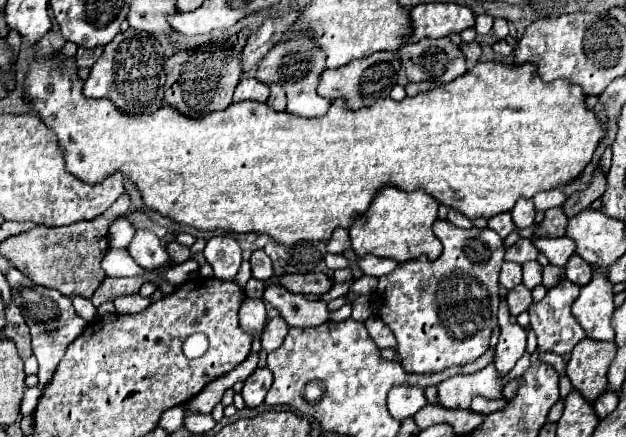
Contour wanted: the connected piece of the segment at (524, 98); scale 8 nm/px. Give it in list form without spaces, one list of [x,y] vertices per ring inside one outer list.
[[[52,54],[46,60],[32,58],[26,66],[26,76],[22,82],[22,90],[26,94],[26,100],[32,104],[38,118],[44,122],[44,126],[56,134],[58,146],[64,152],[64,166],[70,174],[74,174],[76,178],[80,178],[86,184],[98,184],[100,180],[108,178],[108,174],[114,174],[114,172],[126,174],[136,184],[144,206],[158,212],[160,216],[166,216],[182,226],[192,226],[198,230],[268,234],[278,244],[294,244],[298,240],[306,240],[306,242],[324,240],[324,242],[328,242],[328,238],[332,236],[336,226],[350,228],[354,224],[354,220],[360,218],[368,210],[370,198],[386,182],[392,182],[404,190],[426,190],[438,202],[446,204],[448,208],[460,210],[468,218],[478,218],[478,216],[490,218],[490,216],[512,210],[516,200],[522,196],[532,198],[534,194],[538,194],[542,190],[556,188],[560,184],[574,180],[584,170],[584,166],[590,162],[594,148],[598,146],[598,140],[602,138],[600,122],[596,120],[594,112],[584,106],[584,92],[576,84],[568,84],[566,80],[554,80],[550,84],[544,84],[532,64],[522,64],[520,68],[512,68],[510,64],[502,64],[502,62],[478,62],[464,76],[458,76],[456,80],[442,84],[430,92],[418,94],[416,98],[406,96],[400,102],[390,100],[390,98],[382,98],[374,106],[360,108],[360,110],[348,110],[348,108],[344,108],[344,100],[334,100],[332,108],[328,108],[328,112],[318,118],[300,118],[300,116],[288,114],[288,112],[276,112],[268,104],[260,104],[260,102],[236,102],[224,110],[210,112],[208,116],[204,116],[200,120],[192,120],[190,116],[180,116],[180,112],[176,112],[176,108],[172,108],[168,104],[162,104],[152,114],[126,114],[126,112],[120,112],[112,104],[112,100],[86,98],[82,94],[82,86],[84,86],[84,80],[78,76],[76,60],[74,58],[58,60],[58,54]]]

